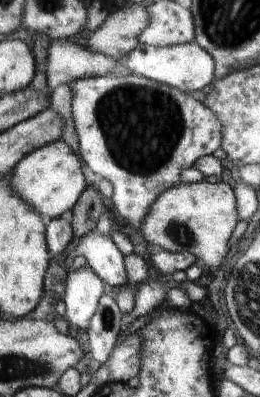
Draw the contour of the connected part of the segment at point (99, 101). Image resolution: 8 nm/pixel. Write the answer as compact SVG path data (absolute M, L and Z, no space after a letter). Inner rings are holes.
M132 72L109 77L84 77L72 83L72 90L71 107L82 160L94 174L112 183L113 195L110 199L128 226L140 229L154 202L169 188L176 187L178 174L184 168L195 166L206 154L214 154L221 146L221 121L192 93Z

